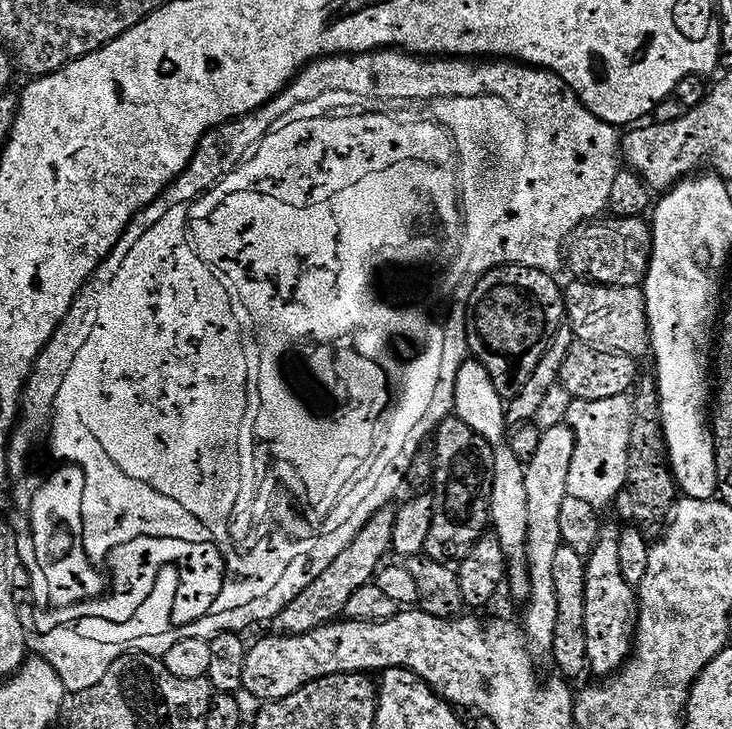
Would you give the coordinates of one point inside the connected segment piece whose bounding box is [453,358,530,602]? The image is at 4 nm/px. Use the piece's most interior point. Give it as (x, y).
(476, 401)

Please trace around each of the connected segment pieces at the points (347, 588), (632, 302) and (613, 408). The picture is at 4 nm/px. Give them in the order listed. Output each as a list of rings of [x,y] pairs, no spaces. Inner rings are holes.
[[[392,506],[374,514],[357,537],[350,542],[350,546],[334,559],[333,565],[321,577],[314,578],[314,582],[311,582],[306,590],[298,594],[277,617],[271,620],[271,631],[281,636],[301,636],[318,630],[323,624],[331,624],[341,619],[346,610],[346,602],[350,602],[350,598],[358,590],[362,590],[362,586],[373,583],[384,560],[383,556],[392,552],[395,517],[396,508]]]
[[[576,283],[580,284],[572,284],[566,288],[566,320],[575,339],[598,351],[616,352],[618,355],[633,358],[647,357],[652,347],[652,334],[648,325],[648,310],[643,291],[640,288],[611,288],[609,284]]]
[[[631,395],[584,401],[573,399],[567,417],[567,427],[576,436],[574,458],[570,462],[570,478],[566,478],[568,495],[590,502],[594,510],[601,510],[616,495],[628,487],[628,451],[630,430],[636,417],[636,406]]]

